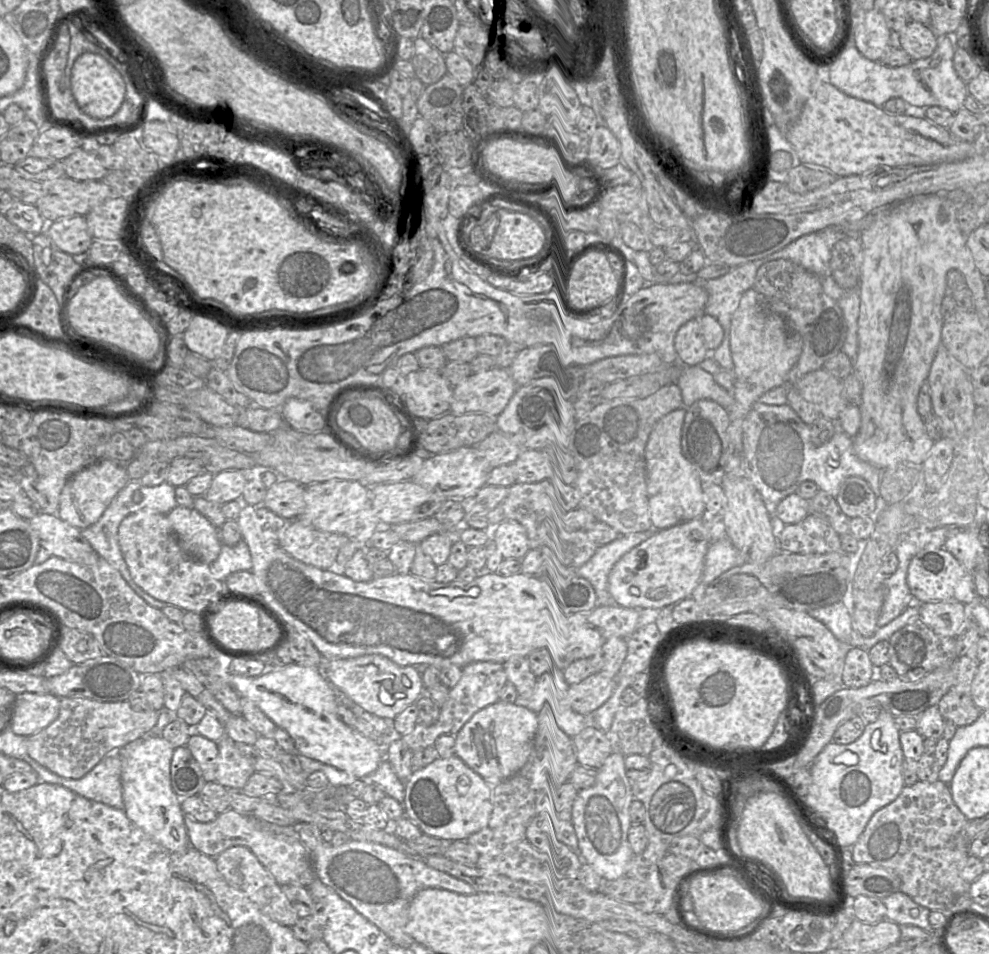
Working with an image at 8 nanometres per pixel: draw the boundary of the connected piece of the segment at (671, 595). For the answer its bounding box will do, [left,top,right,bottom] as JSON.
[607,518,714,609]

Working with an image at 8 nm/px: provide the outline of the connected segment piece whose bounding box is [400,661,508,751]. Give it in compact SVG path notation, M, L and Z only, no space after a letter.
M482 661L465 665L462 667L461 679L450 689L446 701L440 706L437 722L432 725L418 723L410 733L402 735L400 740L415 751L433 746L442 735L456 736L476 712L499 701L500 691L507 682L503 664Z

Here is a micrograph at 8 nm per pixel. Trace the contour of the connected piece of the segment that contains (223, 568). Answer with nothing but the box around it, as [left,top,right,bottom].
[210,540,252,581]

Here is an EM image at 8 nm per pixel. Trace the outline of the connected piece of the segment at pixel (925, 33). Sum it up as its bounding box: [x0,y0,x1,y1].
[899,21,938,60]

